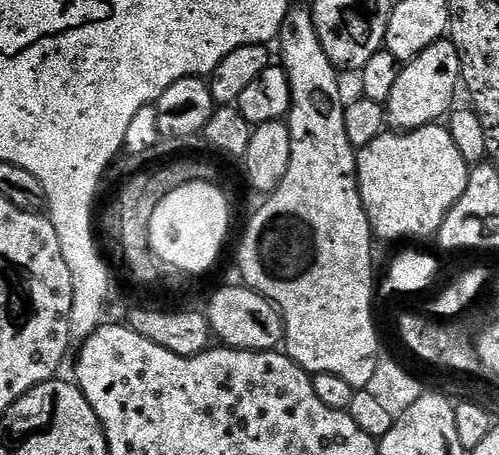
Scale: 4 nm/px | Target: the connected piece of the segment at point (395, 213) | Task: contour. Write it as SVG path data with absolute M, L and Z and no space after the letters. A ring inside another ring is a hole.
M435 123L409 131L383 131L362 149L357 150L358 190L364 211L370 220L373 236L385 243L406 241L409 237L430 237L437 234L448 211L464 195L471 166L466 163L445 124Z

